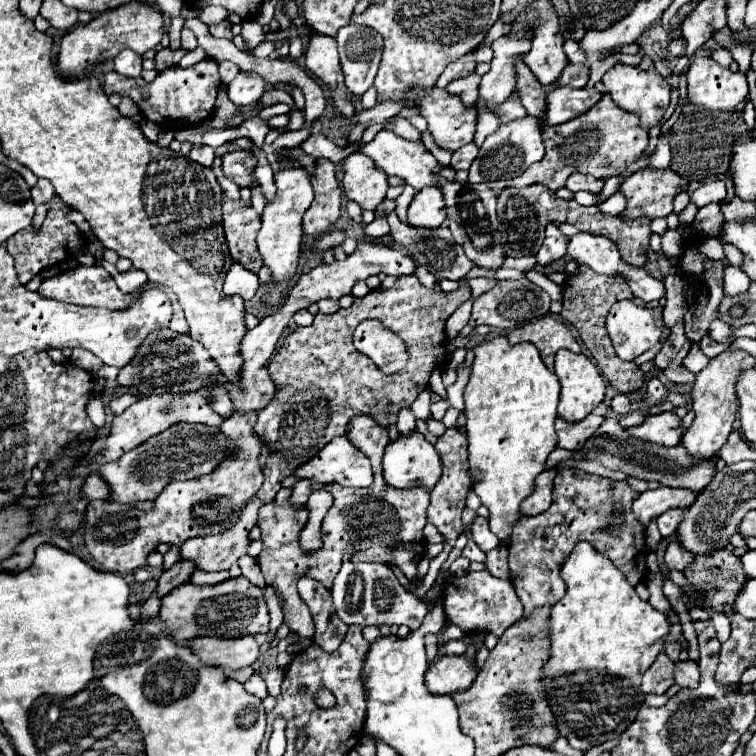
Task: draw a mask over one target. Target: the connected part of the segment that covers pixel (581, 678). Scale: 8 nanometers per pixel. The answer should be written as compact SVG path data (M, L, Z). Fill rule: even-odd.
M586 541L578 543L566 557L560 569L560 577L566 583L566 595L552 607L548 625L550 657L542 667L542 685L548 697L550 711L554 713L558 733L568 739L570 747L588 751L594 745L614 739L636 719L638 707L644 699L644 693L640 691L642 675L660 653L670 625L666 615L658 613L648 601L642 601L636 595L634 587L612 565L612 561L598 553Z

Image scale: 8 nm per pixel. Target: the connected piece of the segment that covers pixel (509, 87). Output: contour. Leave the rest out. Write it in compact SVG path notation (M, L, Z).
M500 37L492 43L494 59L492 69L482 77L478 87L478 99L484 99L486 111L496 111L514 91L514 59L522 57L530 49L530 37Z

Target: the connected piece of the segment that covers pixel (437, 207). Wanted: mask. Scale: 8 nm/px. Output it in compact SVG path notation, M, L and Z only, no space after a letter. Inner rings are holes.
M438 187L422 189L410 203L408 209L408 223L414 227L440 227L446 219L446 205L444 197Z

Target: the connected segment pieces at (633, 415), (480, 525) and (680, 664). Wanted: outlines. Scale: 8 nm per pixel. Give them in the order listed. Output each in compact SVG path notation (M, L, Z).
M633 411L626 415L626 417L622 417L619 420L619 423L625 428L638 426L643 423L646 417L647 415L645 413L642 413L641 411Z
M476 517L476 519L474 519L474 523L472 523L472 539L476 541L476 545L478 545L484 553L488 553L488 551L492 551L494 547L498 547L498 537L490 531L488 519L484 519L484 517Z
M688 659L688 661L676 661L674 663L674 681L680 687L696 687L700 679L700 671L696 661Z

